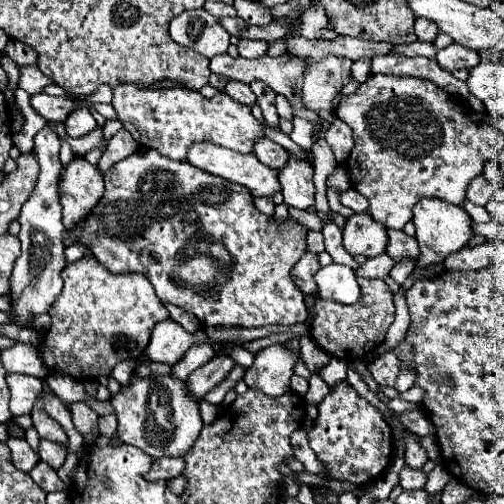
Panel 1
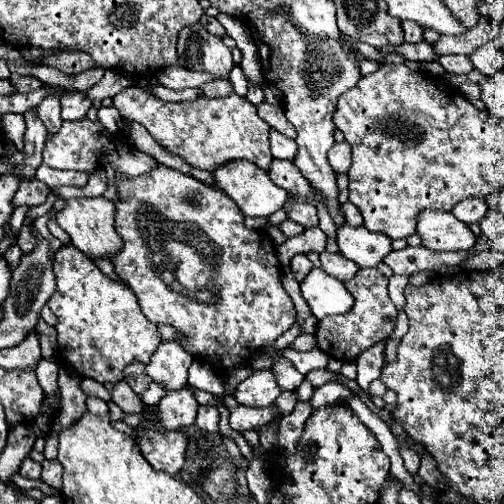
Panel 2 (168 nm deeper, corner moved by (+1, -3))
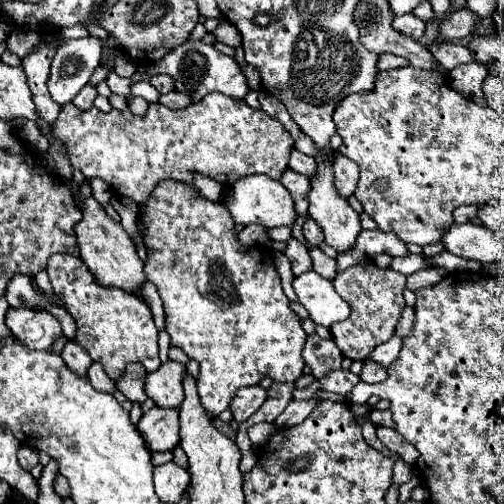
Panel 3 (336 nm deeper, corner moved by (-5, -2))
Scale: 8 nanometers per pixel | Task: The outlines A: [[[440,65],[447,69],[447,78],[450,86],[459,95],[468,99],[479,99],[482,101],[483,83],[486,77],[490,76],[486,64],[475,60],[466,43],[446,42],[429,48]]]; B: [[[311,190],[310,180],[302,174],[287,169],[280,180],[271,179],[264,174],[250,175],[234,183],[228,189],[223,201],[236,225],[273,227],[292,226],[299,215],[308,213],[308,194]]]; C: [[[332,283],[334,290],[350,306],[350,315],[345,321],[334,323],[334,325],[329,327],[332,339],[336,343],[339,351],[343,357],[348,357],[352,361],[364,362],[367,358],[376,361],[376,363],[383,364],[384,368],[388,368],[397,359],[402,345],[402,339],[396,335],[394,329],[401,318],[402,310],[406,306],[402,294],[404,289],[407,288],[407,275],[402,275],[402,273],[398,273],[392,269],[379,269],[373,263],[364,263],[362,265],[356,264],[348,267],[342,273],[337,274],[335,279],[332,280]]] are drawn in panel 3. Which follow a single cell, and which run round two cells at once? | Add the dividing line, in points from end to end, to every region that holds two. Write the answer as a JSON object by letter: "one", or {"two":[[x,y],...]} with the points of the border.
{"A":{"two":[[475,61],[462,63],[448,72]]},"B":{"two":[[280,180],[288,191],[298,216]]},"C":{"two":[[394,333],[381,342],[368,357]]}}

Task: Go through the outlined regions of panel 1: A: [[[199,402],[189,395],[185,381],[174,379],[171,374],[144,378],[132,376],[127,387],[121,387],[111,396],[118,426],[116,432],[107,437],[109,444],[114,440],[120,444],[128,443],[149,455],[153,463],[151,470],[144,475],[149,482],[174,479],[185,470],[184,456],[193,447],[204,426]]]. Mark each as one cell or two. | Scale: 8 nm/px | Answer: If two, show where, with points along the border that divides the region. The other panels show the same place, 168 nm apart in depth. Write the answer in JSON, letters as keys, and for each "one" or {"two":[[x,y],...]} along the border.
{"A":{"two":[[183,457],[167,455],[153,460]]}}

